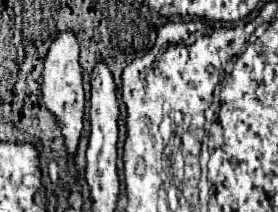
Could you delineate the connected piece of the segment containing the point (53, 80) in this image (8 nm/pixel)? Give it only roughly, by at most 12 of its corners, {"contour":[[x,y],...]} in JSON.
{"contour":[[58,33],[44,63],[44,105],[68,151],[84,117],[76,33]]}

